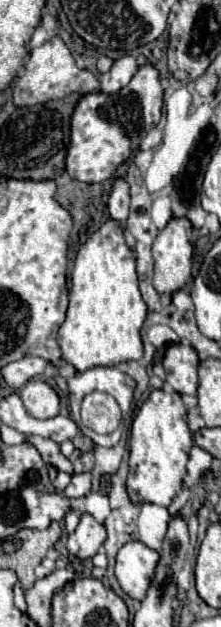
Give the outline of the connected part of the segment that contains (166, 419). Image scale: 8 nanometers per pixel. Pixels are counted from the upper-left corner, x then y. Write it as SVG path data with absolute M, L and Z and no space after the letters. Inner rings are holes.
M153 390L149 394L149 398L133 418L129 446L131 456L127 492L131 500L169 506L171 500L181 492L181 482L187 472L185 464L193 446L193 436L187 426L187 408L177 392Z

